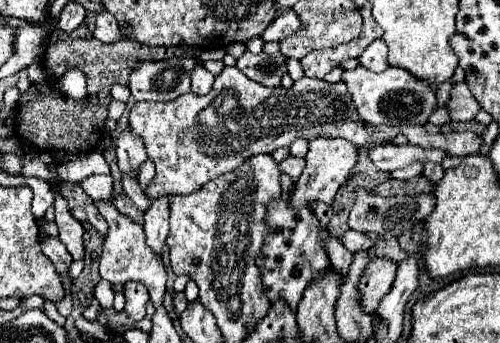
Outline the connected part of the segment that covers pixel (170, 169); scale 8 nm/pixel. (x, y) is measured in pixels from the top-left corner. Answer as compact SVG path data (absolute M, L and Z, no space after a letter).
M236 66L224 68L220 76L216 76L216 82L212 90L206 96L196 94L184 94L178 96L172 102L136 102L130 112L130 128L142 136L144 146L148 150L148 156L156 164L156 176L146 186L148 198L158 198L164 194L190 194L192 190L198 190L208 180L216 178L218 174L226 174L230 170L236 170L242 166L242 162L254 154L272 154L276 148L290 146L296 138L314 140L318 136L324 138L344 138L350 140L356 146L372 144L372 142L386 142L388 138L395 138L403 134L410 144L424 146L424 148L440 148L446 150L448 156L470 156L478 152L482 138L474 132L440 132L440 134L428 134L424 126L388 126L384 124L364 124L358 120L358 114L354 110L352 98L342 82L328 84L326 80L314 80L314 78L300 78L294 82L290 90L284 86L280 88L266 88L262 84L252 82L246 78Z

